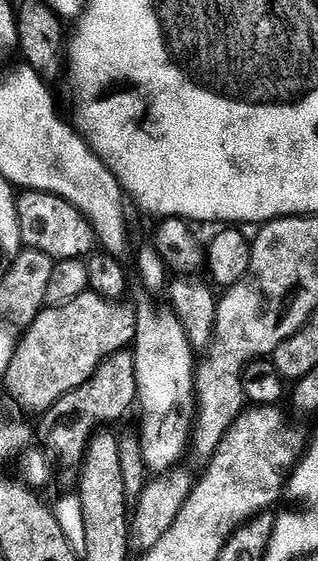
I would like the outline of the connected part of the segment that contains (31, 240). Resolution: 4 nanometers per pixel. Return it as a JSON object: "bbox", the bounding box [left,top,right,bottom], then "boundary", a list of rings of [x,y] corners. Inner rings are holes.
{"bbox":[16,191,94,262],"boundary":[[[25,191],[19,197],[16,209],[20,222],[20,238],[29,249],[44,252],[56,262],[79,260],[87,257],[93,251],[94,231],[92,225],[75,205],[66,202],[63,197],[56,196],[52,192]]]}

